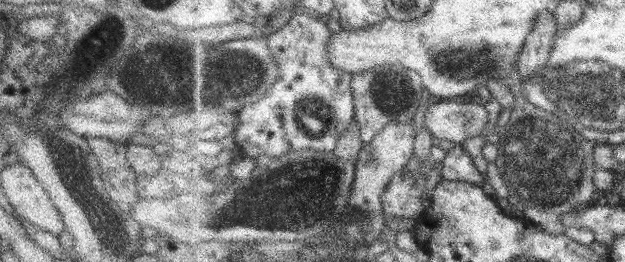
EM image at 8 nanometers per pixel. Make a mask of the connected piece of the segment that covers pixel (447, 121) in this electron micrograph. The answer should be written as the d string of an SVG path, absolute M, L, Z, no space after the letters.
M432 99L427 106L423 124L427 125L427 129L439 140L446 139L455 144L462 144L484 133L489 126L489 113L483 105L475 103L456 103Z

